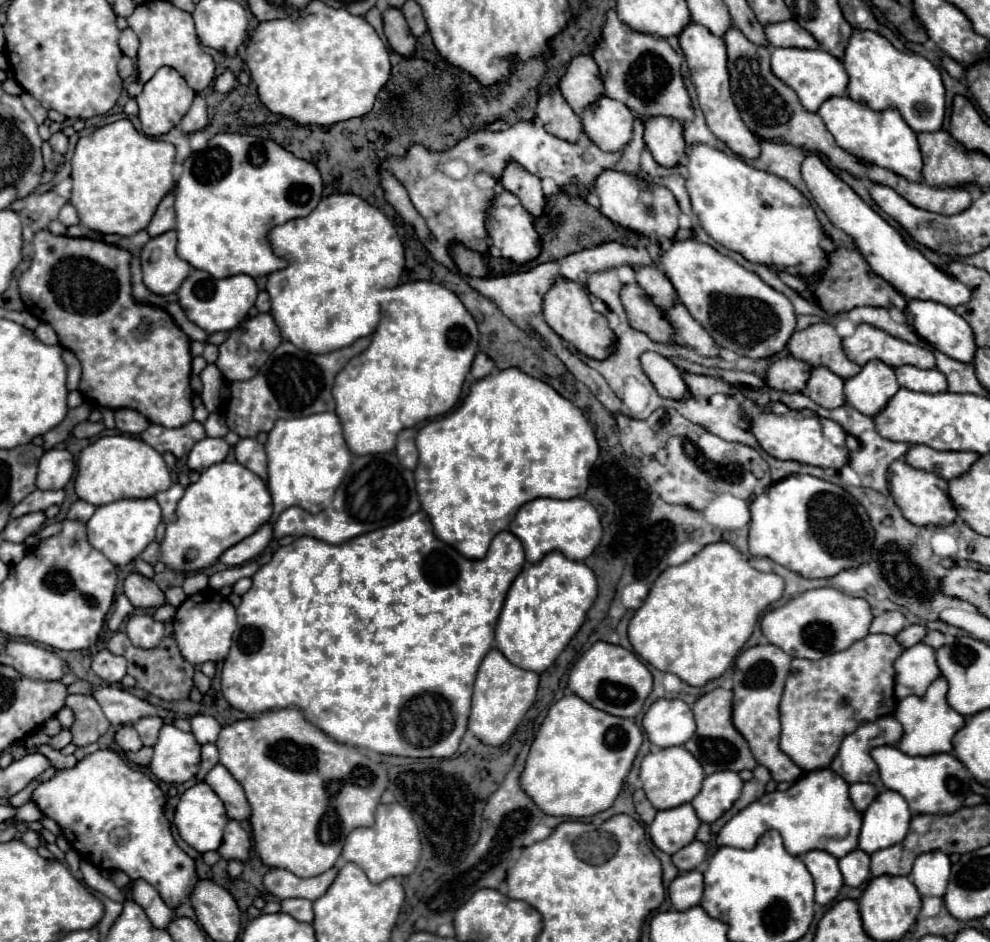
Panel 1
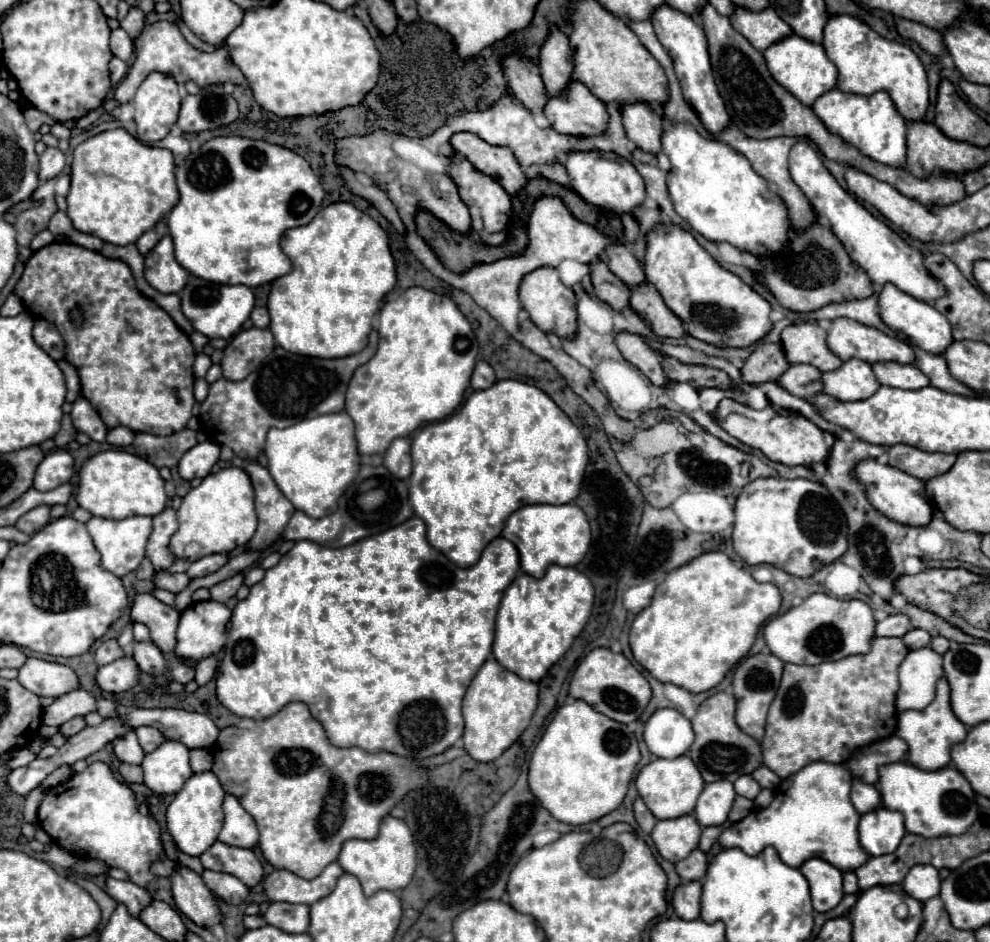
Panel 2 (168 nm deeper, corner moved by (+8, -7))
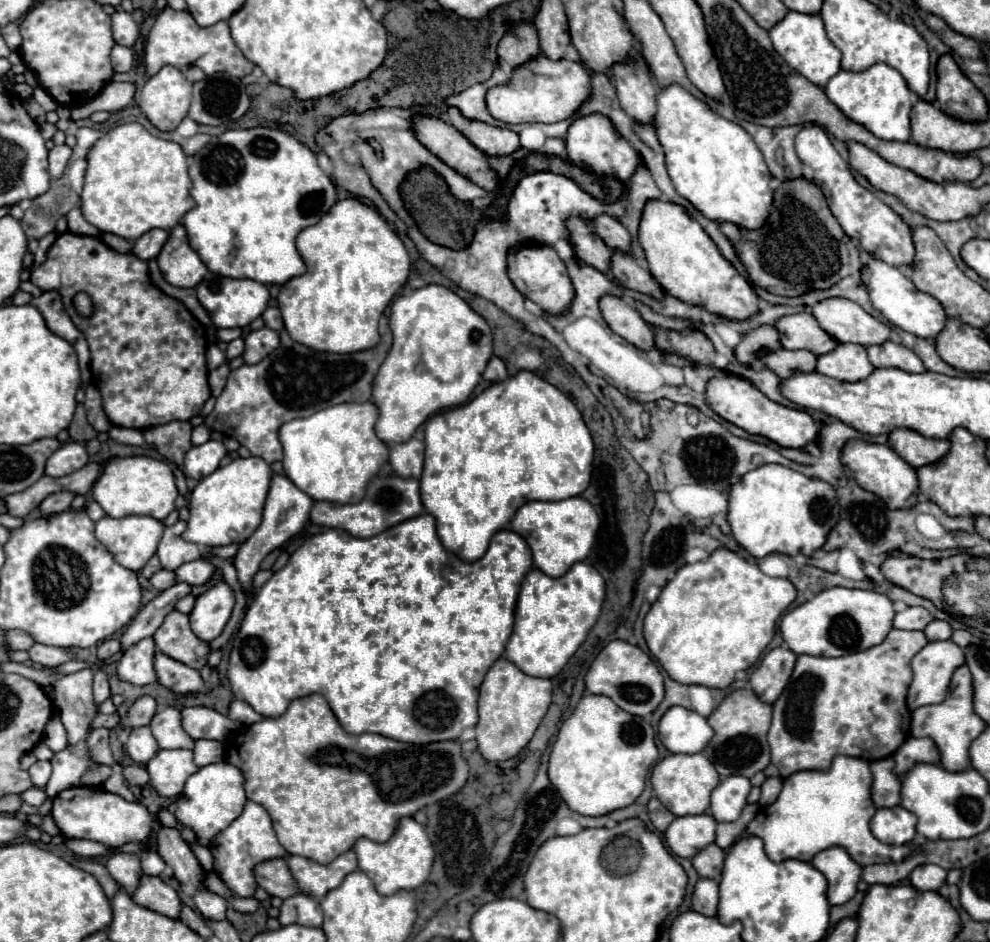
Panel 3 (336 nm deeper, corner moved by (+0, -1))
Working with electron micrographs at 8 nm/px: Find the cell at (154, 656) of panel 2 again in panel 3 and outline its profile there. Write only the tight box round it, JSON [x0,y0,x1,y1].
[154,652,210,694]

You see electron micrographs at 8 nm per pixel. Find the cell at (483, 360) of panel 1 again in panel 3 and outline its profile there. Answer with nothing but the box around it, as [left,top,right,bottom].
[484,356,508,382]

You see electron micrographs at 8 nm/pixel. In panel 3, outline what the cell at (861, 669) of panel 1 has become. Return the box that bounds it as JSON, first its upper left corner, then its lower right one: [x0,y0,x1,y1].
[768,628,928,778]

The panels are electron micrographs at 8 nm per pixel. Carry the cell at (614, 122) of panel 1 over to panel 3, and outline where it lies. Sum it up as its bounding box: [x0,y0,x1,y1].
[486,54,590,124]

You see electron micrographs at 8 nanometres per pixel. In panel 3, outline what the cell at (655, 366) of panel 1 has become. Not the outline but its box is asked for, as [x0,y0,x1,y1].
[598,296,654,350]

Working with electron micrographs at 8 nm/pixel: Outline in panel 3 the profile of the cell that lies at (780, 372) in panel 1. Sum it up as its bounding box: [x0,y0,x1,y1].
[734,326,780,364]

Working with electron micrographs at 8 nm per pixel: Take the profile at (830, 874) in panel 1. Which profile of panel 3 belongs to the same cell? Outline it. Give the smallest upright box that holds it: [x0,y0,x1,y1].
[812,846,862,904]

